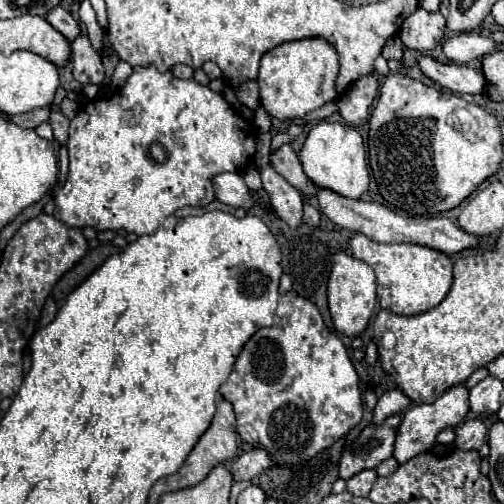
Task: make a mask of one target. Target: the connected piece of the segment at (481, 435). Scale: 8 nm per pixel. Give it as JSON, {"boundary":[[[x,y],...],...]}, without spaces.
{"boundary":[[[465,420],[461,426],[457,426],[457,440],[455,446],[461,450],[479,450],[485,442],[487,428],[481,420]]]}

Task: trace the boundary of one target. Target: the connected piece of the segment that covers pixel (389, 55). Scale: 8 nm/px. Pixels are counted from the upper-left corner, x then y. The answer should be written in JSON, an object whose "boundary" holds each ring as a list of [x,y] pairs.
{"boundary":[[[393,36],[386,41],[382,49],[381,55],[386,60],[401,60],[403,57],[403,52],[404,45],[401,42],[400,38],[398,36]]]}

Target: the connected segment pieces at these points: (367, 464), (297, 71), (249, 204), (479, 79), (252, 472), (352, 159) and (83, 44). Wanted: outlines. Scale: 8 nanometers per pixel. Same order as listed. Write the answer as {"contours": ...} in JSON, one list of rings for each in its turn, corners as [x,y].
{"contours":[[[[389,416],[381,426],[367,426],[357,440],[345,448],[343,460],[339,462],[339,478],[349,480],[361,470],[377,468],[383,460],[393,456],[395,432],[401,422],[401,416]]],[[[303,38],[279,44],[261,58],[259,68],[259,96],[269,116],[279,120],[303,118],[305,114],[325,106],[339,96],[335,80],[339,74],[339,56],[331,42],[325,38]]],[[[235,172],[219,174],[213,178],[213,184],[215,184],[215,196],[219,202],[233,208],[243,208],[243,210],[251,210],[255,206],[255,198],[239,174]]],[[[421,56],[419,70],[437,86],[455,94],[481,94],[485,90],[485,78],[481,70],[469,68],[465,64],[443,64],[431,56]]],[[[253,448],[243,452],[235,460],[235,464],[231,466],[231,472],[235,480],[253,480],[261,472],[265,472],[269,466],[271,466],[269,454],[263,448]]],[[[317,122],[299,152],[299,160],[307,178],[325,190],[333,190],[345,198],[359,198],[369,188],[369,172],[365,164],[365,148],[361,134],[349,126],[339,122]]],[[[77,36],[71,42],[73,48],[73,76],[77,82],[85,84],[101,84],[105,80],[105,68],[101,56],[91,46],[87,36]]]]}

